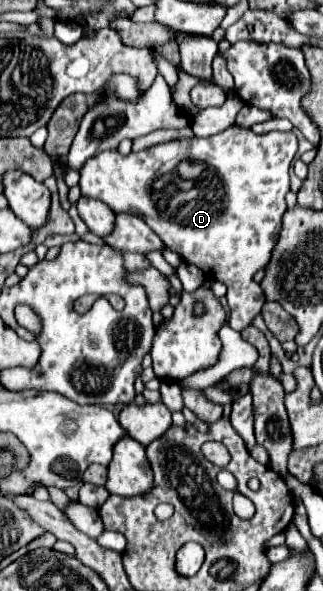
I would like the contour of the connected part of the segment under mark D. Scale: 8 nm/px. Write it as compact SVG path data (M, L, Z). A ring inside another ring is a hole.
M229 126L227 130L207 136L207 138L187 138L187 140L171 140L147 150L131 152L127 156L117 150L99 152L89 158L79 170L81 180L79 188L83 196L99 198L105 202L115 214L119 212L135 212L139 214L149 228L163 240L163 244L181 256L183 262L191 262L199 266L209 278L217 278L227 286L227 302L231 308L229 326L233 330L247 328L253 318L261 312L261 286L253 282L253 276L267 266L271 260L271 250L277 242L281 230L281 218L287 210L285 194L289 192L289 166L297 154L297 136L293 132L267 132L255 134L251 128ZM181 160L203 162L205 176L201 176L201 184L197 194L189 190L185 196L169 198L167 188L155 188L155 180L163 176L163 172L175 172Z

